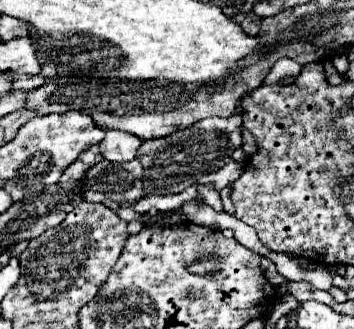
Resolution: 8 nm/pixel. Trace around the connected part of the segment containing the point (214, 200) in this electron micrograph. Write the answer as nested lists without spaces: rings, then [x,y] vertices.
[[[199,185],[197,197],[200,197],[206,205],[211,206],[215,211],[223,211],[220,192],[209,185]]]

